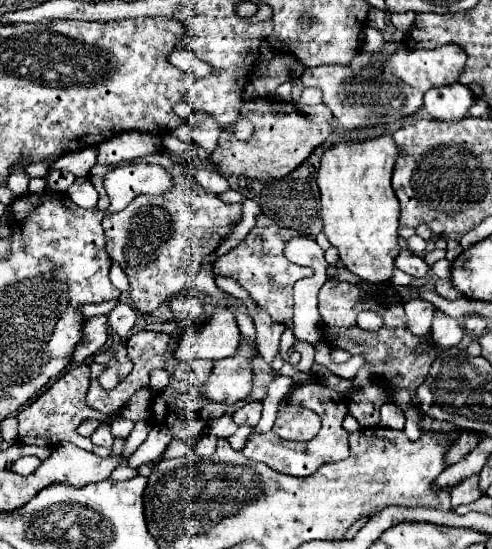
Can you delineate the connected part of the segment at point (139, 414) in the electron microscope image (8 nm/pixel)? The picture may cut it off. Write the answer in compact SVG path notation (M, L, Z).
M141 388L139 392L135 392L135 396L131 396L131 402L127 404L127 408L123 408L121 416L129 418L129 420L147 420L151 414L151 400L155 398L155 392L151 388Z

